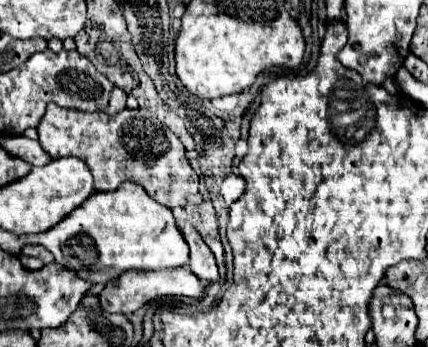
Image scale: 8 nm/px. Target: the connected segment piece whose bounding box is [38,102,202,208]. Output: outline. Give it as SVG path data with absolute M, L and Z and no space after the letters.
M50 102L38 124L38 138L52 158L76 156L84 160L98 192L116 190L122 182L132 180L142 184L156 202L168 208L202 202L198 176L184 156L182 142L164 124L156 122L148 110L122 110L112 118L102 112L66 110Z

